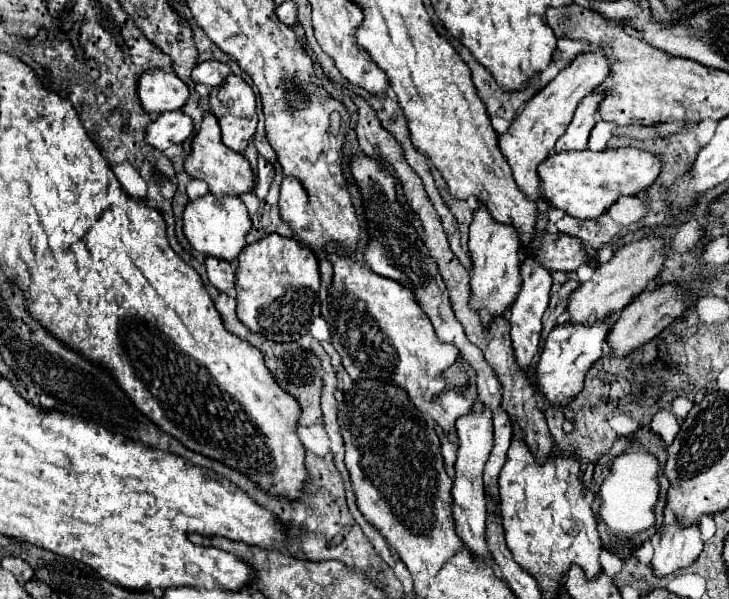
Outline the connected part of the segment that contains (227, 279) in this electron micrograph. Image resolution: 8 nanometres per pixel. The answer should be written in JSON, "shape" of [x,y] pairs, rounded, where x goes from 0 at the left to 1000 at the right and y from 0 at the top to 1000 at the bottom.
{"shape":[[[284,431],[284,434],[281,434],[281,447],[284,447],[287,471],[289,471],[300,487],[317,491],[317,487],[322,484],[322,451],[317,447],[314,437],[300,434],[300,431]]]}

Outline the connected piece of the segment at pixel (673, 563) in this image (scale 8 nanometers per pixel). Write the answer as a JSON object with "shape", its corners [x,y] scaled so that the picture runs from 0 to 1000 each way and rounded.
{"shape":[[[923,868],[923,875],[893,895],[893,905],[898,912],[893,945],[901,962],[915,962],[951,942],[964,922],[964,902],[956,871],[951,878],[934,878],[934,871]]]}

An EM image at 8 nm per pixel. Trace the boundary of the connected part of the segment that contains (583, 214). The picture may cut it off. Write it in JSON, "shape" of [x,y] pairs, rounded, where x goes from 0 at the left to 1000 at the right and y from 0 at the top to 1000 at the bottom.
{"shape":[[[833,247],[824,254],[767,254],[753,260],[739,277],[745,327],[781,361],[808,367],[830,357],[852,327],[871,327],[888,317],[907,287],[907,264],[877,247]]]}

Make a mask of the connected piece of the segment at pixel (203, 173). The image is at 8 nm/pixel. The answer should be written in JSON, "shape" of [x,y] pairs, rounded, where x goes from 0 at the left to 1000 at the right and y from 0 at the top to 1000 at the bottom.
{"shape":[[[281,190],[276,217],[267,224],[262,257],[254,264],[254,284],[265,297],[273,297],[273,301],[284,304],[287,317],[292,324],[331,327],[331,324],[347,321],[350,311],[353,311],[353,301],[350,301],[350,290],[347,290],[347,280],[344,280],[342,267],[333,257],[325,257],[325,254],[314,250],[303,237],[303,214],[300,214],[300,204],[292,190]]]}

